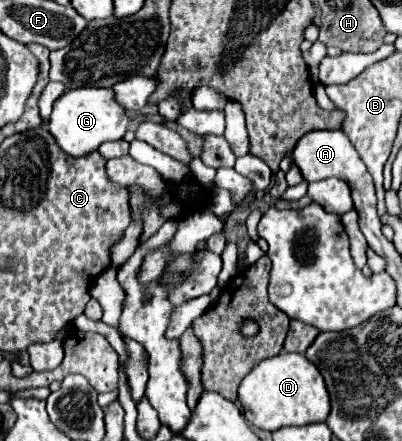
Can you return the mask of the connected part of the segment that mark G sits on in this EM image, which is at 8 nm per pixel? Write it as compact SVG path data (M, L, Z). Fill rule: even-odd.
M76 88L64 92L52 108L48 120L48 132L54 136L56 144L68 156L80 158L94 152L100 144L110 140L120 140L128 130L130 118L124 108L114 104L114 92L110 88Z

